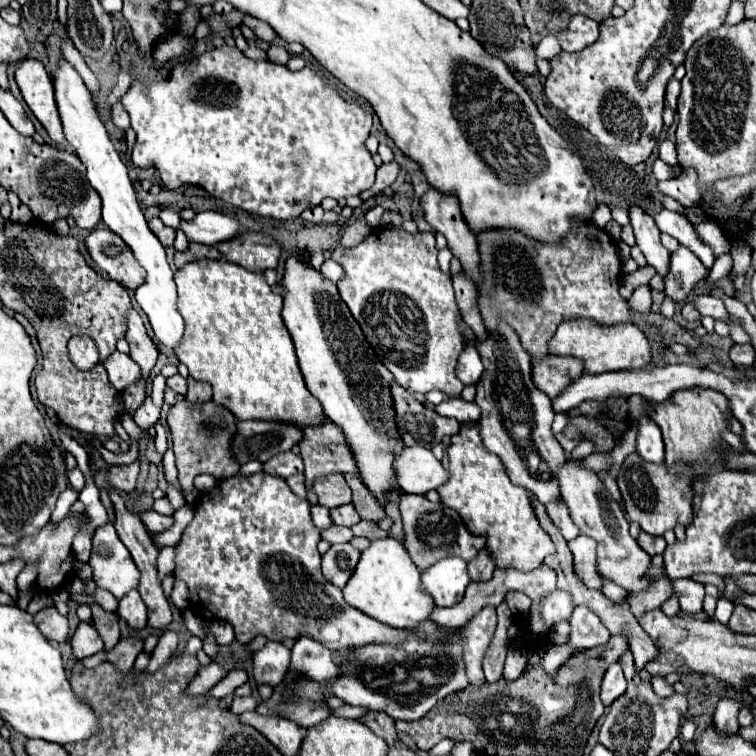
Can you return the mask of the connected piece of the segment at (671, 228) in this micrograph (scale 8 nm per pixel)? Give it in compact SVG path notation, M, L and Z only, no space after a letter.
M662 210L660 214L656 214L654 220L656 220L660 232L666 232L666 234L674 236L682 246L690 248L702 260L702 264L708 270L712 268L716 256L712 252L712 248L700 240L694 224L690 224L690 220L686 216L680 216L680 214L670 212L670 210Z

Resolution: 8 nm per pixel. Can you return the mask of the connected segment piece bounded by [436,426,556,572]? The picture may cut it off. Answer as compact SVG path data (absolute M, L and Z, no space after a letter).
M478 426L462 428L458 436L452 438L444 466L448 470L448 480L436 490L440 494L440 502L454 508L472 534L486 536L486 550L494 558L496 568L530 572L536 570L536 566L542 566L546 556L556 554L552 540L540 528L530 506L532 494L526 488L512 484L502 460L482 446Z

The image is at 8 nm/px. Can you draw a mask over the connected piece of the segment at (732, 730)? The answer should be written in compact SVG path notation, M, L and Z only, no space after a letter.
M722 698L716 706L714 712L714 724L718 728L718 732L722 734L738 734L738 710L740 710L740 702L732 700L732 698Z

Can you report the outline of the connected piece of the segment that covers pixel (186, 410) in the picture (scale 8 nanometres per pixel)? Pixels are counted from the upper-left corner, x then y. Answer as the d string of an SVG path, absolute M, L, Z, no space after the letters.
M180 400L168 410L168 428L172 434L172 450L176 454L180 484L186 492L194 488L192 480L198 474L212 474L212 476L218 476L218 480L222 480L238 472L240 464L234 460L230 452L230 442L236 432L236 418L224 406L212 400L202 404Z

